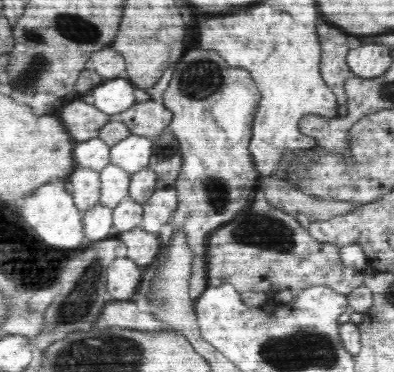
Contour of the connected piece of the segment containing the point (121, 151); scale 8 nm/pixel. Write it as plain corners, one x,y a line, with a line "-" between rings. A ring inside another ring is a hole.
130,134
126,139
110,146
110,163
132,175
148,166
153,143
153,138

